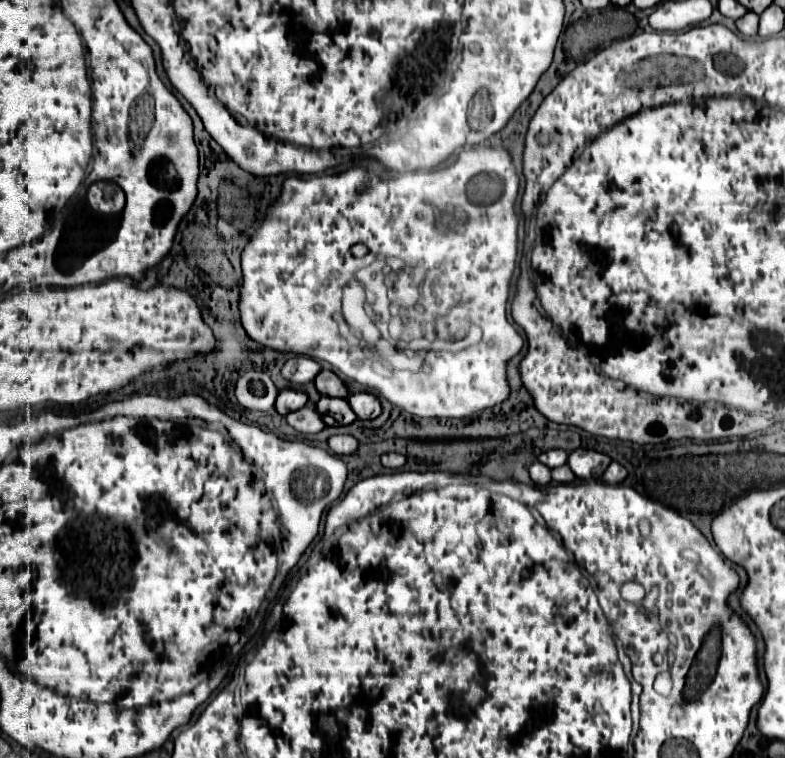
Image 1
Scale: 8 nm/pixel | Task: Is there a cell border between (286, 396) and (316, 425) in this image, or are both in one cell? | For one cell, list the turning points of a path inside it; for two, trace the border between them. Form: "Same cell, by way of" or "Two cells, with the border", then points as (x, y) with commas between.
Two cells, with the border (284, 416), (287, 416), (289, 413), (292, 413), (293, 411), (298, 411), (299, 409), (302, 409), (303, 407), (306, 407), (309, 404)

